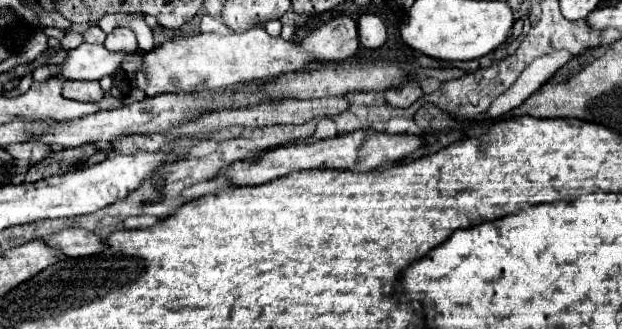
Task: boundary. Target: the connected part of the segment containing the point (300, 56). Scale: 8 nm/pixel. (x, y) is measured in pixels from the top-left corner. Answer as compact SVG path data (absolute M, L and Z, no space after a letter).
M335 17L317 29L311 29L301 41L285 41L271 37L263 27L253 27L245 33L199 33L193 37L173 39L145 53L145 65L133 75L133 85L141 87L149 97L167 91L199 91L227 87L247 79L269 79L287 71L303 69L311 63L345 61L359 51L357 23L347 17Z

